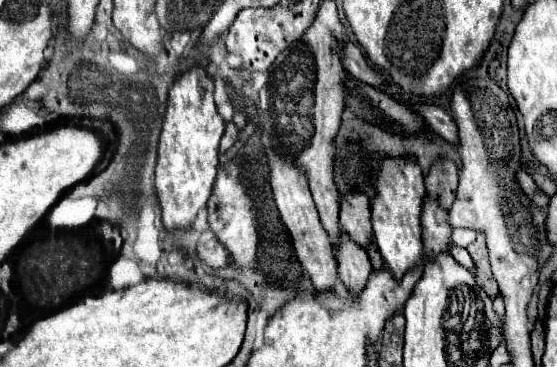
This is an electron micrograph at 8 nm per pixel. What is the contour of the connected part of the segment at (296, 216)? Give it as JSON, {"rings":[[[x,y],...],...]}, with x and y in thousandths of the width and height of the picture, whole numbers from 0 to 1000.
{"rings":[[[501,425],[483,436],[483,452],[487,452],[487,512],[490,512],[494,556],[501,567],[508,610],[515,616],[515,627],[526,649],[526,676],[530,676],[533,708],[537,708],[540,730],[548,736],[548,747],[558,757],[569,796],[594,796],[609,763],[605,703],[601,703],[598,670],[591,659],[591,643],[573,605],[573,583],[562,556],[562,534],[555,523],[551,490],[522,441],[504,436]]]}

